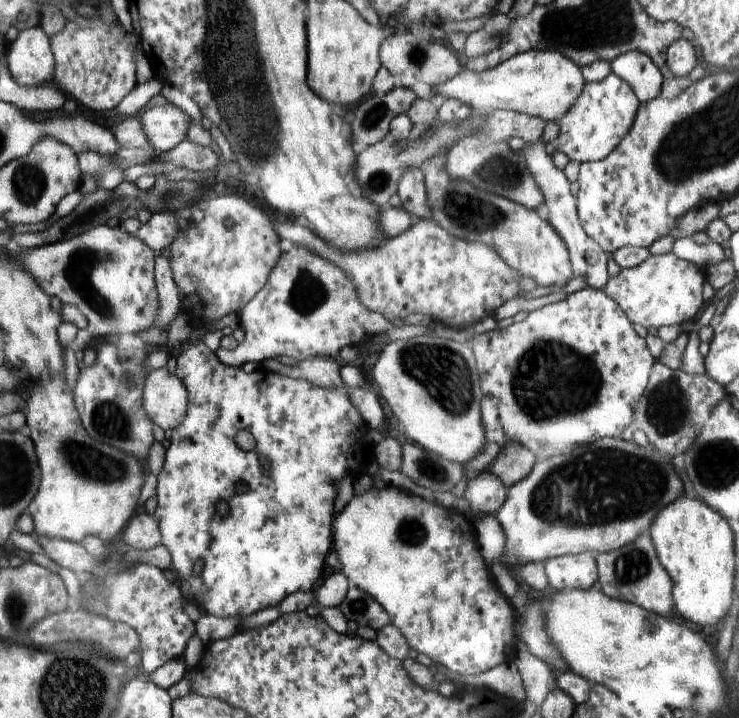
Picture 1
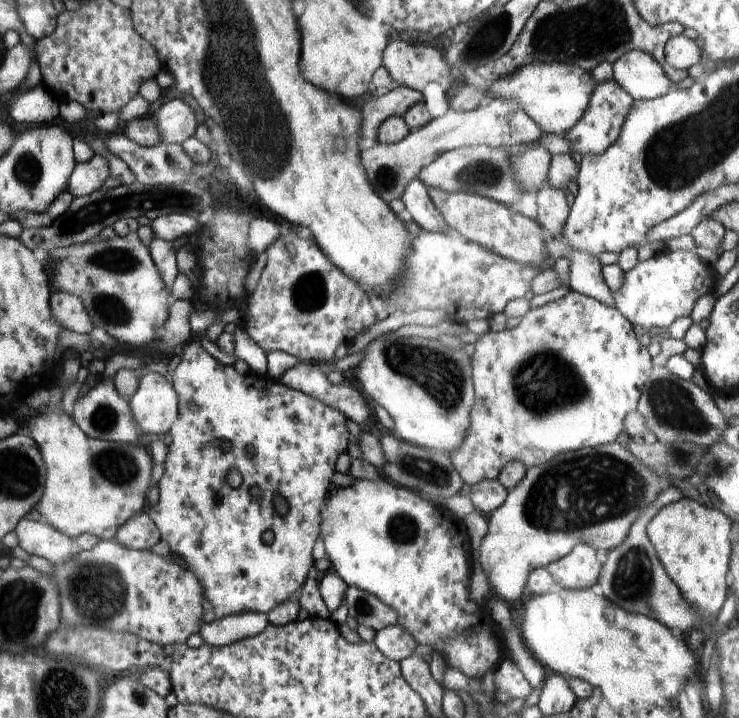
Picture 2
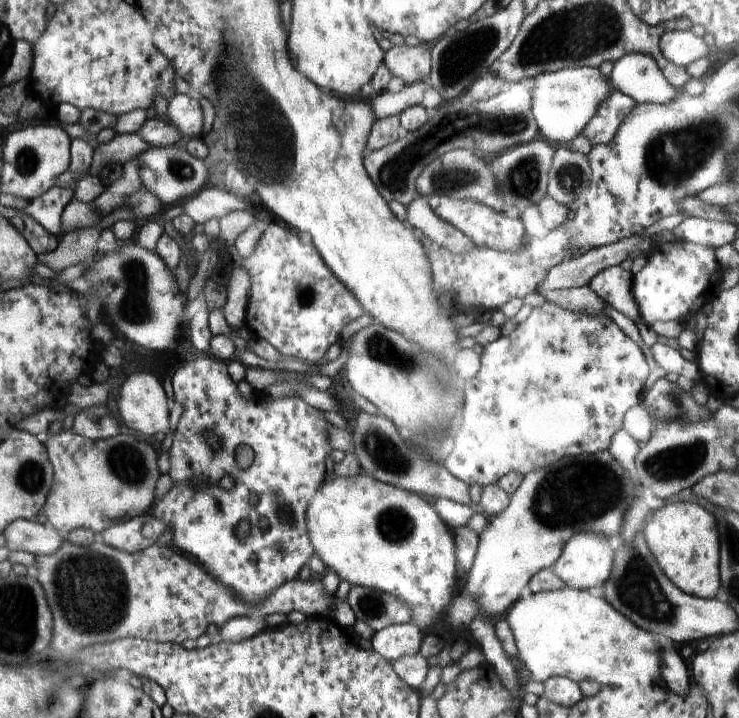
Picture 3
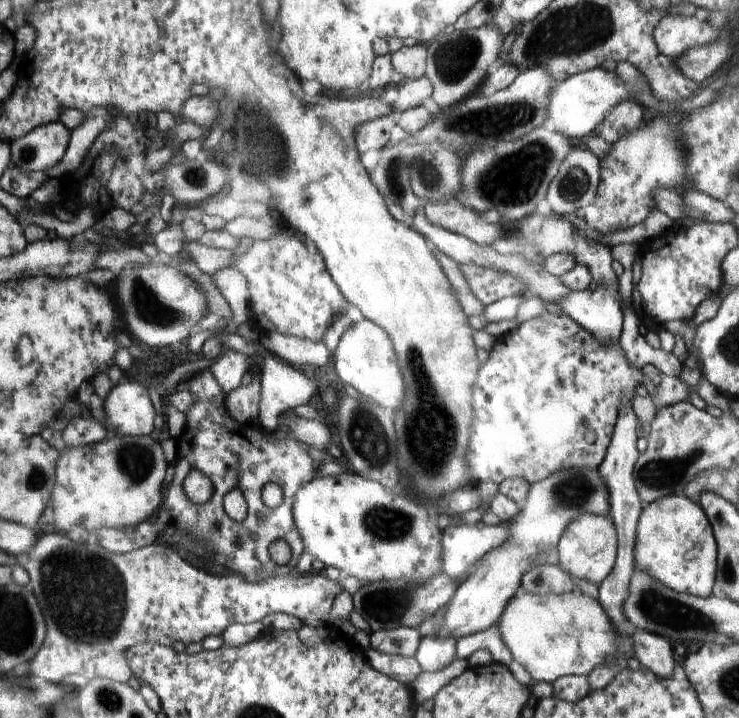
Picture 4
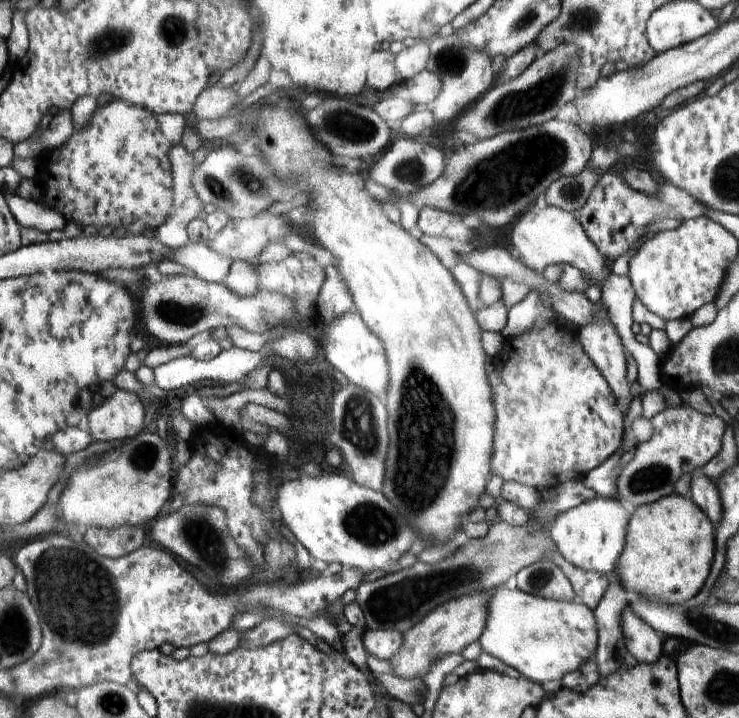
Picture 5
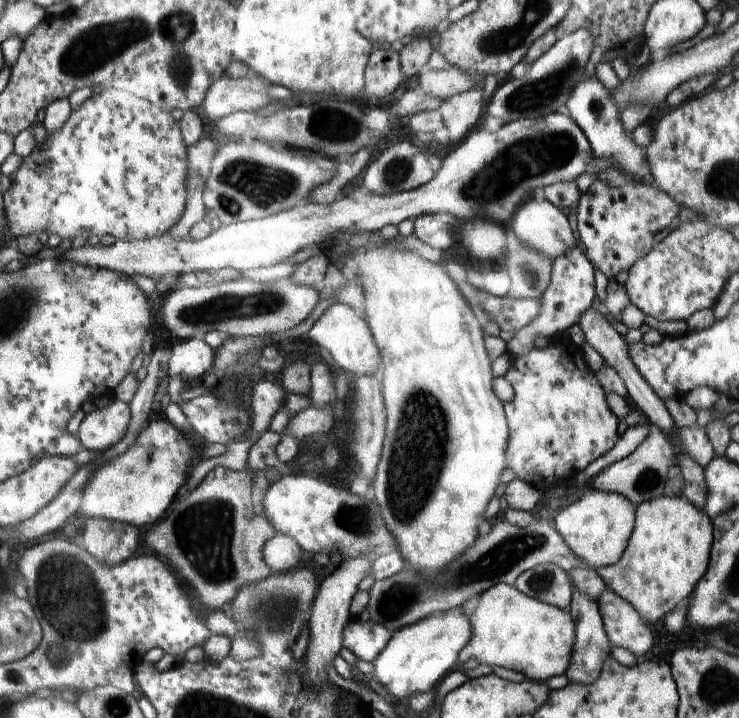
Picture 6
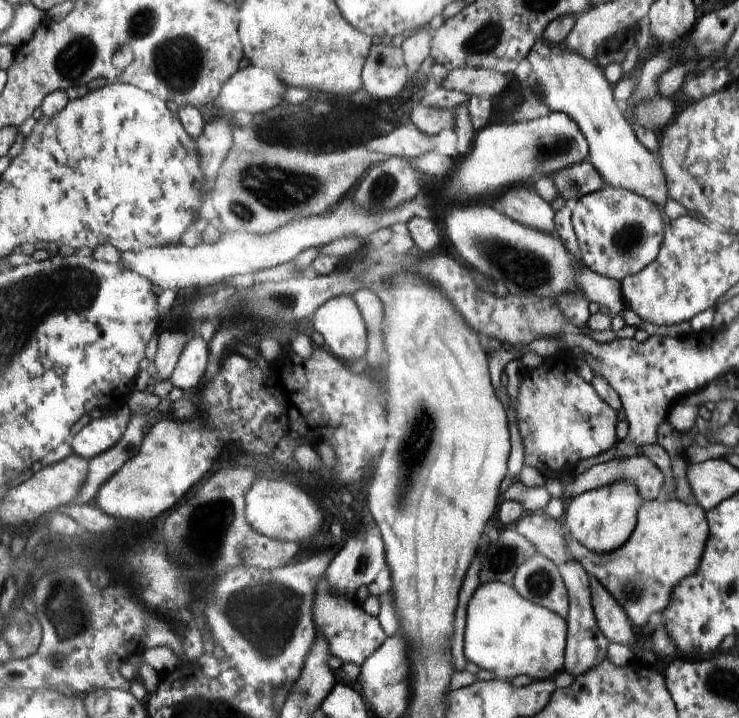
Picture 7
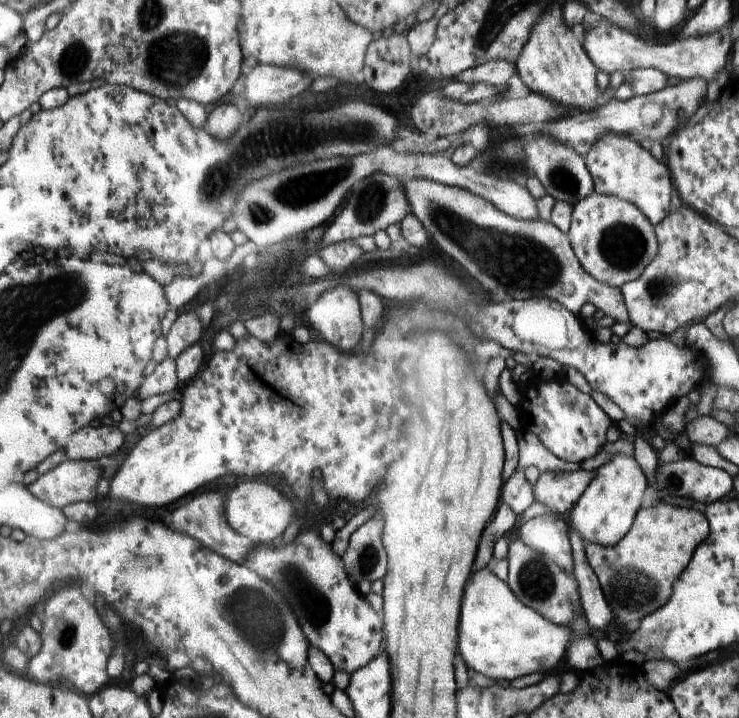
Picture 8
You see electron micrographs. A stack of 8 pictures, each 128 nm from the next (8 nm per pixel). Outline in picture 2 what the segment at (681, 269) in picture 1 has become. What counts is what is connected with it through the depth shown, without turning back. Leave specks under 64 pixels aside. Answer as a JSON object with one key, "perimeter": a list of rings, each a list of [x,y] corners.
{"perimeter":[[[696,248],[690,250],[673,249],[658,254],[625,272],[622,288],[613,294],[614,307],[632,324],[642,326],[650,331],[652,328],[669,330],[673,328],[676,318],[689,316],[696,306],[698,298],[714,288],[714,276],[704,266],[702,260],[694,254]]]}

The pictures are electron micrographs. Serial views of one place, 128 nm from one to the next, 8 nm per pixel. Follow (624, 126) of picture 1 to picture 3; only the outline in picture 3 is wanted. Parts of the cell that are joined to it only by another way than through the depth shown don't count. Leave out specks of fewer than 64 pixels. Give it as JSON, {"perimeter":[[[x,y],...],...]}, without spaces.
{"perimeter":[[[613,90],[612,94],[598,106],[596,114],[584,126],[581,135],[595,148],[607,147],[616,138],[621,124],[636,106],[637,103],[630,96]]]}

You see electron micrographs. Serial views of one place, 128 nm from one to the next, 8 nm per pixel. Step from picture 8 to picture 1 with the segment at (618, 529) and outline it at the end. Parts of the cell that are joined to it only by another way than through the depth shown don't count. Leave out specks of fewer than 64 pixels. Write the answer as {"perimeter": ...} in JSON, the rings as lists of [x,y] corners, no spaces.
{"perimeter":[[[590,551],[559,556],[543,563],[552,590],[590,590],[592,586],[596,586],[594,582],[600,579]]]}

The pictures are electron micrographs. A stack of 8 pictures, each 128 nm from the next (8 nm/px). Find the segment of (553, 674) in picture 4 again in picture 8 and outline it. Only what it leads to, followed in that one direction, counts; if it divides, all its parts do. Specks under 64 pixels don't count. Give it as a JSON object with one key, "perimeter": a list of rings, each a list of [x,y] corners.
{"perimeter":[[[488,565],[470,576],[470,592],[466,592],[466,608],[462,608],[462,658],[468,668],[505,684],[534,672],[548,674],[548,670],[552,670],[556,662],[560,662],[560,658],[564,656],[564,648],[568,644],[568,638],[572,640],[572,636],[572,628],[556,626],[536,610],[524,606],[512,594],[508,584],[502,582]]]}

